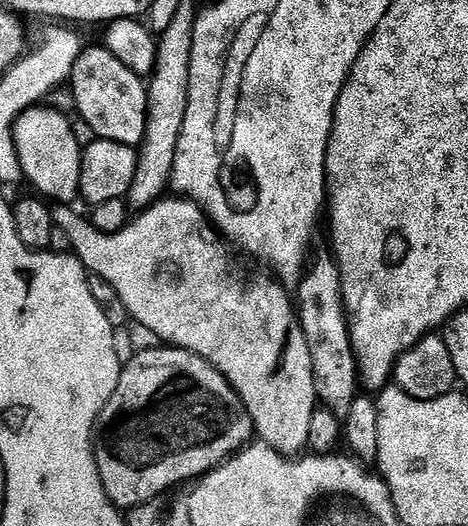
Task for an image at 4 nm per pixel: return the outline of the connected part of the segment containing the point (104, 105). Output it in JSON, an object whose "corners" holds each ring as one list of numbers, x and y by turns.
{"corners":[[104,45,86,46,73,66,72,83,73,103,96,138,119,141,134,149,144,144,145,126,149,120,147,83,142,76,127,69,115,53,108,51]]}

